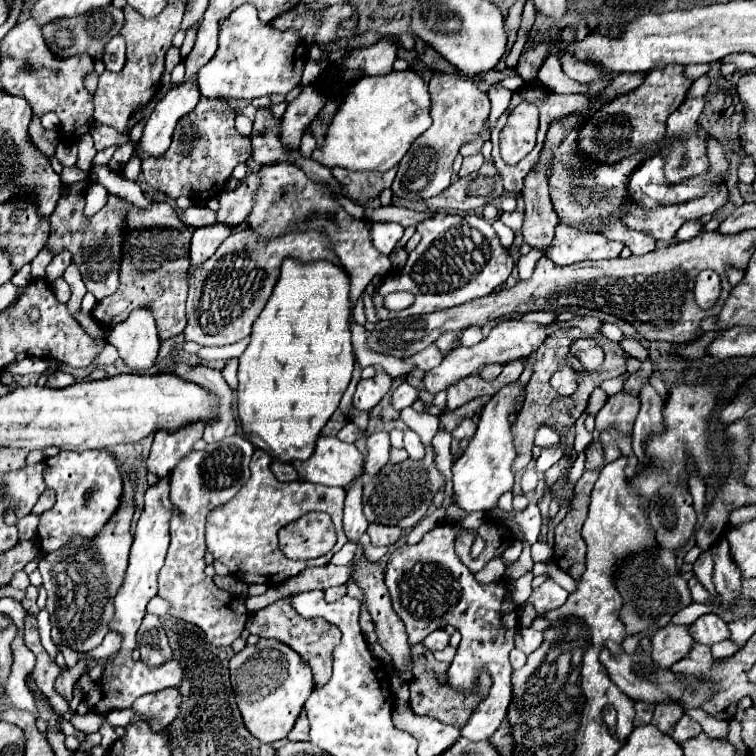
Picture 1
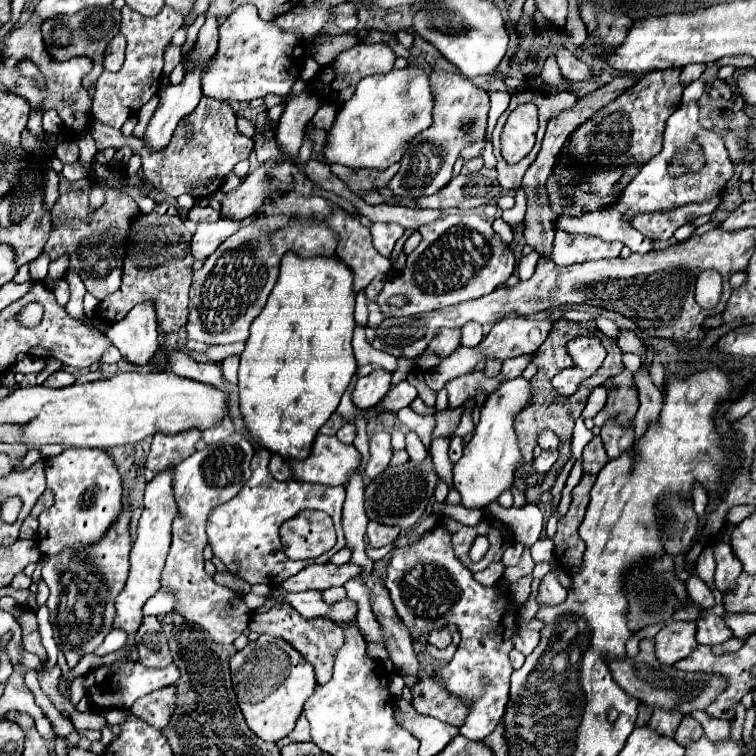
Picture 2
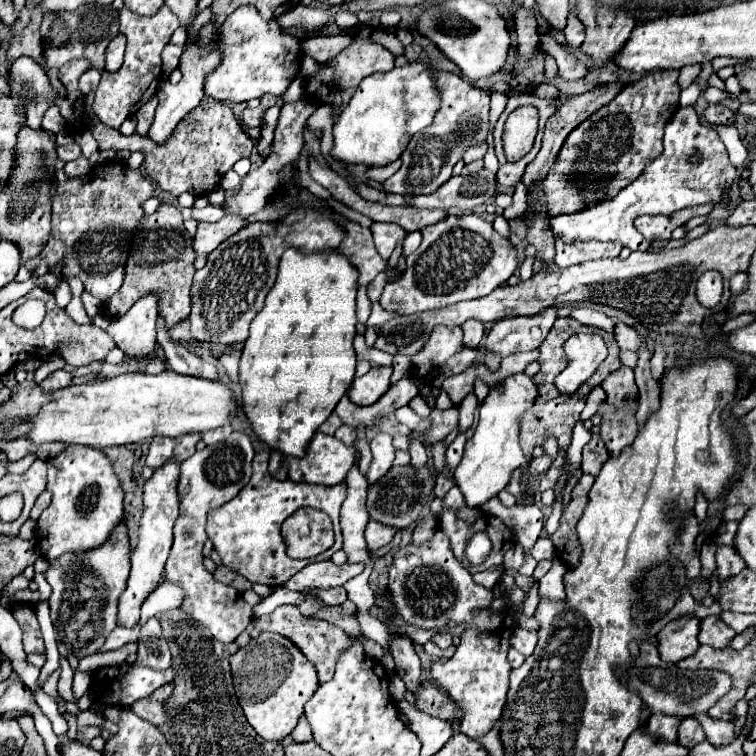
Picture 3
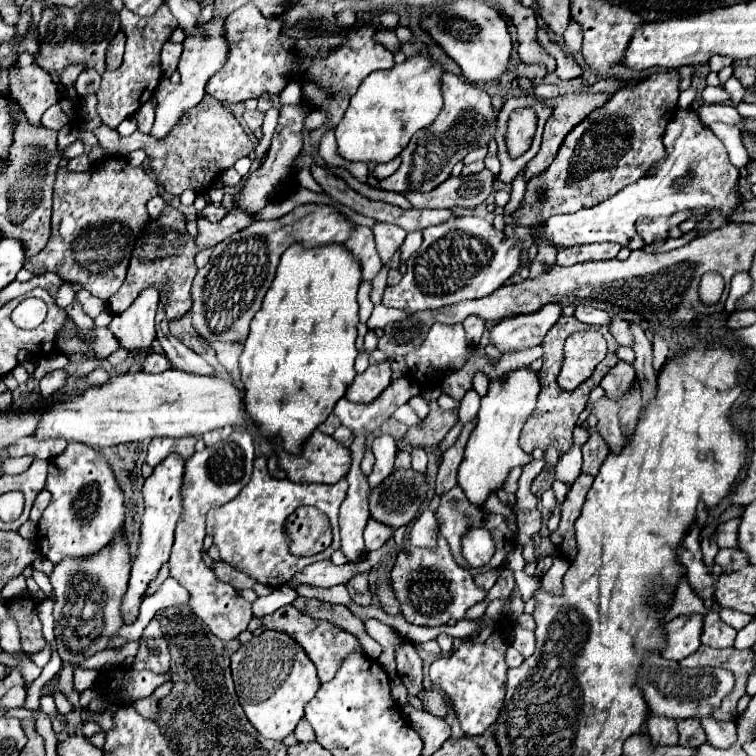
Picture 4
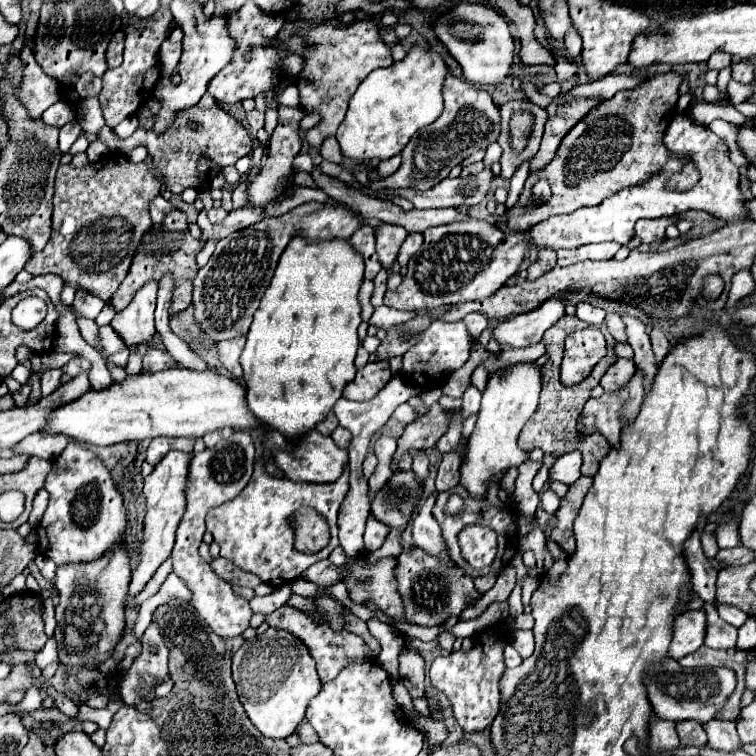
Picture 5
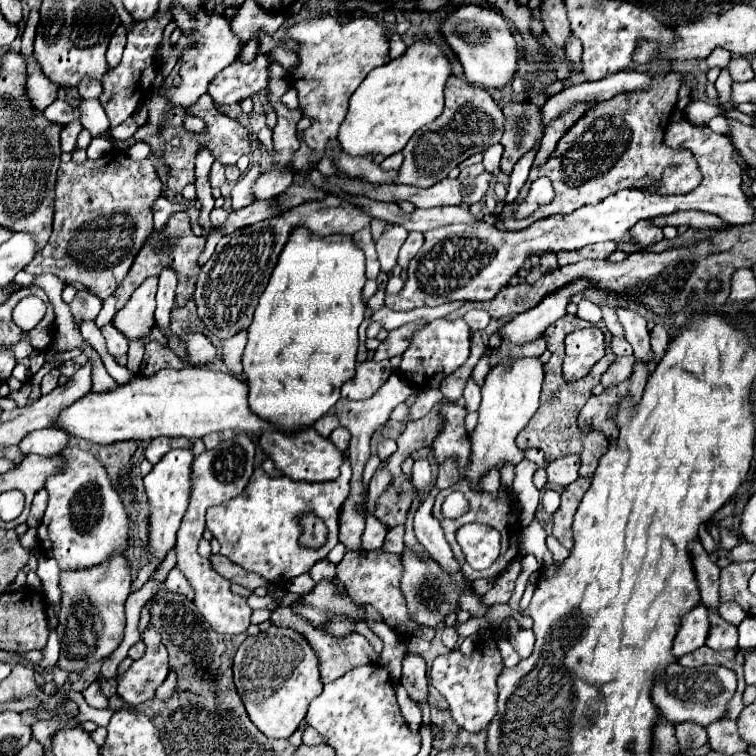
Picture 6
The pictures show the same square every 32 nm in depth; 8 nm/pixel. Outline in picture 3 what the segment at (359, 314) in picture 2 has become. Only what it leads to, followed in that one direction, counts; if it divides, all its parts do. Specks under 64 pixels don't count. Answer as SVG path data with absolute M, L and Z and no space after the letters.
M360 286L358 288L356 304L356 315L358 318L358 322L365 325L371 312L371 301L369 300L367 295L367 286Z

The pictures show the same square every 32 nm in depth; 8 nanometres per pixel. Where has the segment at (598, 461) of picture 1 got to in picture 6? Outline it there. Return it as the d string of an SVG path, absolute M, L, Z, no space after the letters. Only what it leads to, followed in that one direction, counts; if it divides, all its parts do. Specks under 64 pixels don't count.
M606 354L602 360L598 360L592 370L588 372L586 378L580 378L578 384L576 382L566 382L562 376L562 358L554 356L546 366L544 366L544 386L542 386L542 396L540 396L540 408L538 412L532 416L532 420L526 424L526 428L518 434L516 444L524 450L524 448L540 448L544 450L548 460L558 460L570 454L580 454L580 478L590 478L596 470L598 458L608 450L608 440L606 436L598 430L590 432L582 432L576 424L576 418L582 410L582 406L588 402L588 398L592 396L592 388L600 382L600 376L606 372L606 368L610 366L610 362L614 360L614 354Z

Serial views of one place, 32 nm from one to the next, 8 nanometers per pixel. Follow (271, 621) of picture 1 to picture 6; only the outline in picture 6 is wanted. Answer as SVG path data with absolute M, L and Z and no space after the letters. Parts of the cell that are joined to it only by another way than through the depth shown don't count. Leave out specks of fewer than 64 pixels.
M276 608L276 610L272 612L270 620L272 620L272 624L276 624L276 626L294 628L294 630L298 630L300 634L304 634L304 636L308 638L308 642L312 644L312 648L316 650L316 654L318 654L318 658L320 658L320 676L322 676L322 682L324 682L324 684L328 684L328 682L332 682L332 680L338 680L344 672L356 668L356 666L377 663L379 660L379 654L374 651L370 642L368 642L362 634L348 636L346 640L334 640L328 632L314 628L310 622L306 622L306 620L300 618L300 616L294 616L294 614L290 612L290 608Z

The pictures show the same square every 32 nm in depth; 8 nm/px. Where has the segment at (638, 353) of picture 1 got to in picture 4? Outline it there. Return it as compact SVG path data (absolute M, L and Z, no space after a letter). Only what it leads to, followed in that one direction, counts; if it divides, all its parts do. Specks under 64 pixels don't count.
M612 316L608 330L610 330L610 334L616 338L618 344L622 344L622 346L632 346L632 334L630 334L630 330L628 330L628 324L626 324L622 318Z

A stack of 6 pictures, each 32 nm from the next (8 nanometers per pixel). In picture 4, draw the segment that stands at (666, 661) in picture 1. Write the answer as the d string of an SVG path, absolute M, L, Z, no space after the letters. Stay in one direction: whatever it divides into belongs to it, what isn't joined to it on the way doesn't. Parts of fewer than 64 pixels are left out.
M686 614L670 620L666 624L668 644L664 648L664 658L668 660L682 660L688 654L696 652L700 648L700 632L704 628L704 616L702 614Z

